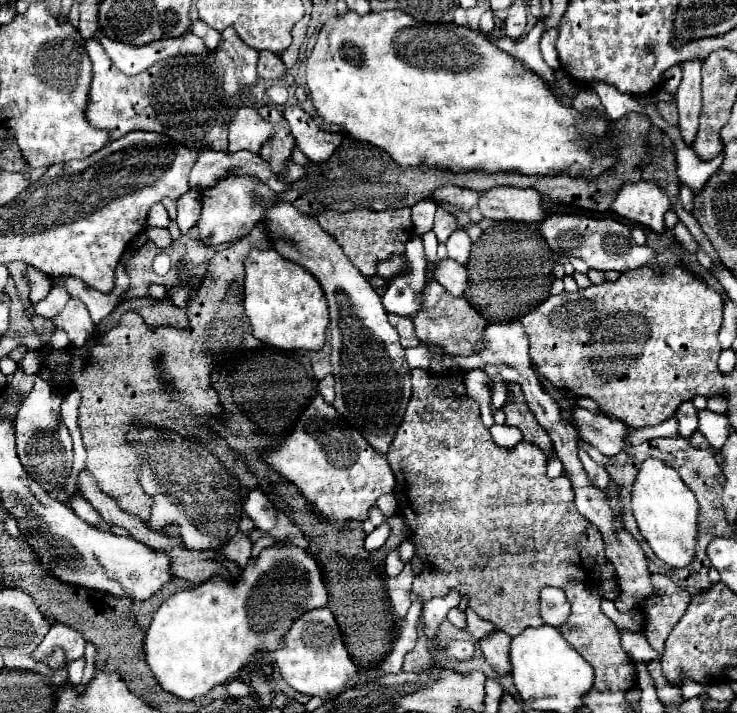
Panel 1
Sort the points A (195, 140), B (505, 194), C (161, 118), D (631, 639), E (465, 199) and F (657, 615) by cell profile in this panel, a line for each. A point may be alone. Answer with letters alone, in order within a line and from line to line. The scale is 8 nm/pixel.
A C
B
D
E
F

